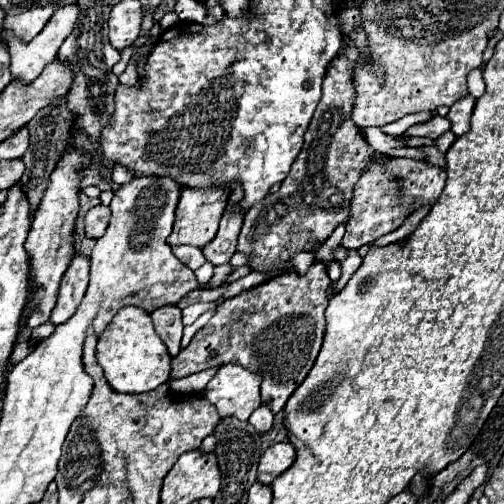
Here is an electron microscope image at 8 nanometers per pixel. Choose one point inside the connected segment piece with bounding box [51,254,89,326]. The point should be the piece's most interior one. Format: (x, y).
(74, 283)

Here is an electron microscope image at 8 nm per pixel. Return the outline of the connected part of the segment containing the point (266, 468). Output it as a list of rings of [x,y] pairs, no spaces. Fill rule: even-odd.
[[[279,442],[269,446],[259,460],[257,480],[261,484],[271,484],[279,474],[283,474],[287,468],[293,466],[295,458],[297,458],[297,452],[291,442]]]

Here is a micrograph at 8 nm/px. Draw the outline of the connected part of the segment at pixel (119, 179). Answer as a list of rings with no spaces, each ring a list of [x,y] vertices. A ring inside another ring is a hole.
[[[119,164],[114,166],[112,179],[113,182],[121,185],[130,182],[133,178],[132,173],[124,166]]]

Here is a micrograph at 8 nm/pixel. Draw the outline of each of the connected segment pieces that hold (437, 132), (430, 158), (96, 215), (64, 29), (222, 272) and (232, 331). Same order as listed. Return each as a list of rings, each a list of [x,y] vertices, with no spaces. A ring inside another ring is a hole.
[[[435,116],[433,120],[425,122],[425,124],[417,124],[413,128],[409,128],[405,132],[405,136],[425,136],[425,138],[431,138],[431,140],[437,140],[441,134],[445,134],[447,130],[451,128],[451,122],[443,116]]]
[[[427,146],[423,152],[427,154],[427,162],[429,162],[429,164],[439,166],[439,168],[445,168],[445,154],[439,152],[435,146]]]
[[[103,204],[91,208],[85,216],[85,234],[89,238],[101,238],[109,226],[109,218],[111,218],[111,210]]]
[[[69,4],[59,8],[47,26],[27,44],[19,46],[17,36],[7,38],[9,54],[11,54],[11,74],[21,84],[31,84],[41,70],[55,60],[57,50],[61,48],[69,30],[77,20],[77,4]]]
[[[225,263],[214,268],[214,275],[209,282],[209,287],[218,287],[231,273],[233,267],[229,263]]]
[[[315,262],[309,268],[307,276],[299,276],[297,272],[287,272],[287,274],[277,276],[261,286],[251,288],[249,292],[243,292],[237,298],[223,302],[221,308],[215,312],[215,318],[211,318],[207,322],[207,326],[203,326],[193,336],[193,342],[189,344],[189,348],[171,360],[171,378],[169,380],[181,378],[177,374],[177,370],[181,374],[189,376],[191,372],[201,372],[201,370],[209,368],[209,364],[213,364],[213,366],[229,364],[229,362],[243,364],[249,370],[261,372],[261,376],[263,376],[263,384],[261,384],[263,404],[267,404],[271,408],[271,412],[277,414],[279,410],[283,410],[285,402],[295,392],[295,388],[305,380],[305,376],[313,368],[315,358],[319,354],[323,334],[325,334],[325,316],[323,314],[325,314],[325,308],[329,302],[329,298],[327,298],[329,284],[331,284],[331,280],[327,276],[327,268],[319,262]]]

